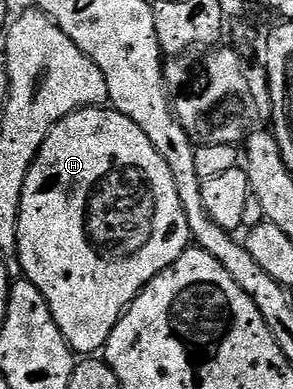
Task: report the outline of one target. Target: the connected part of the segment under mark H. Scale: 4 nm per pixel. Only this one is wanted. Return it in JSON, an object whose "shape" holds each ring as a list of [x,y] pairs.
{"shape":[[[89,107],[79,109],[77,113],[72,113],[64,117],[57,125],[52,126],[52,130],[46,135],[30,171],[26,175],[26,183],[22,187],[20,196],[20,214],[18,215],[18,251],[16,260],[21,274],[46,299],[50,311],[54,315],[54,323],[62,331],[62,335],[68,340],[68,346],[77,355],[92,355],[95,351],[103,350],[104,344],[110,339],[110,331],[118,323],[118,319],[128,310],[129,305],[145,287],[156,278],[166,267],[174,264],[181,255],[190,247],[192,232],[186,219],[186,211],[178,199],[178,187],[174,183],[174,175],[170,175],[170,167],[162,155],[146,139],[146,131],[138,127],[126,115],[122,115],[118,110],[111,107]]]}

